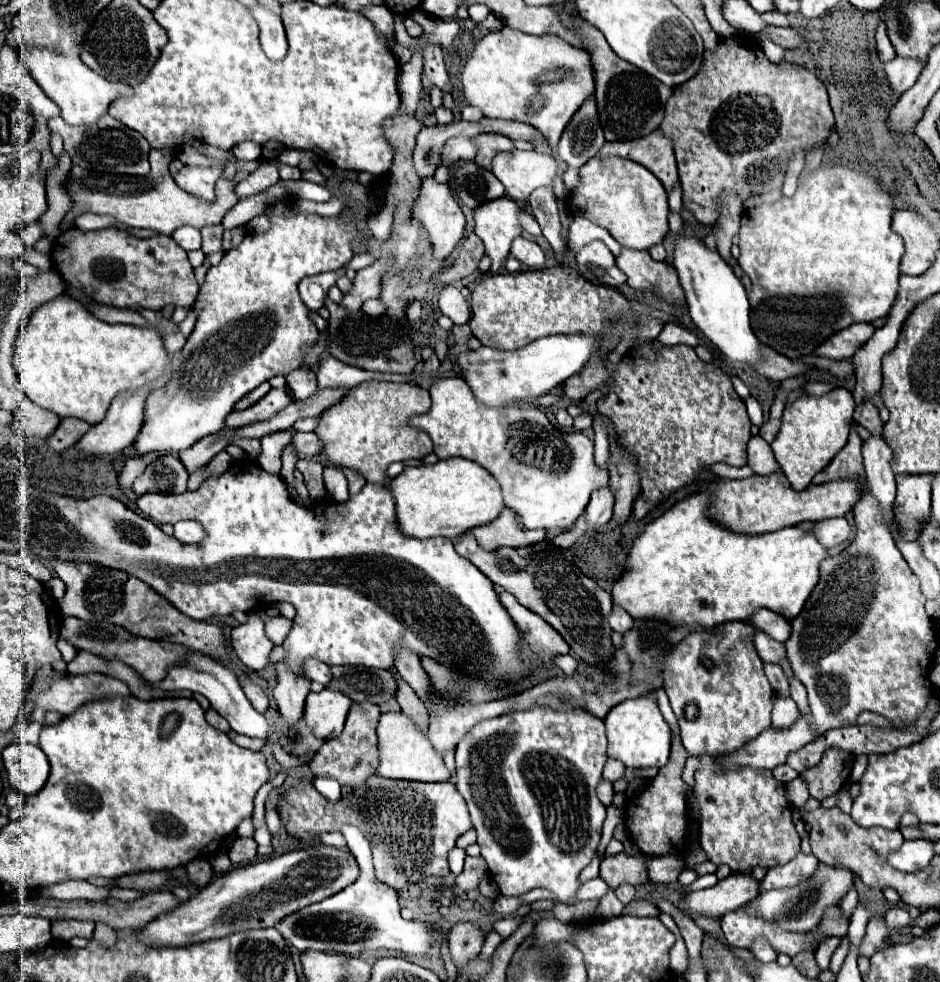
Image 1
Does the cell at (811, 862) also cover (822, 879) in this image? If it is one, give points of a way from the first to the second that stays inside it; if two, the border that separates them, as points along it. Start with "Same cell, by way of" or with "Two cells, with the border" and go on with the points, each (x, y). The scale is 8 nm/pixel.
Two cells, with the border (758, 895), (763, 895), (771, 890), (792, 888), (801, 884), (801, 882), (806, 882), (817, 871), (820, 863)

